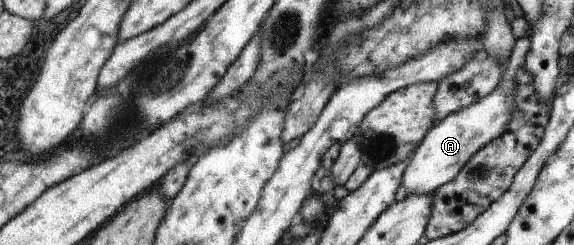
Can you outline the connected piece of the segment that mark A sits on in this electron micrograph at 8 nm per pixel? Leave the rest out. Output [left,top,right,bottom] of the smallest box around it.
[402,37,531,195]

